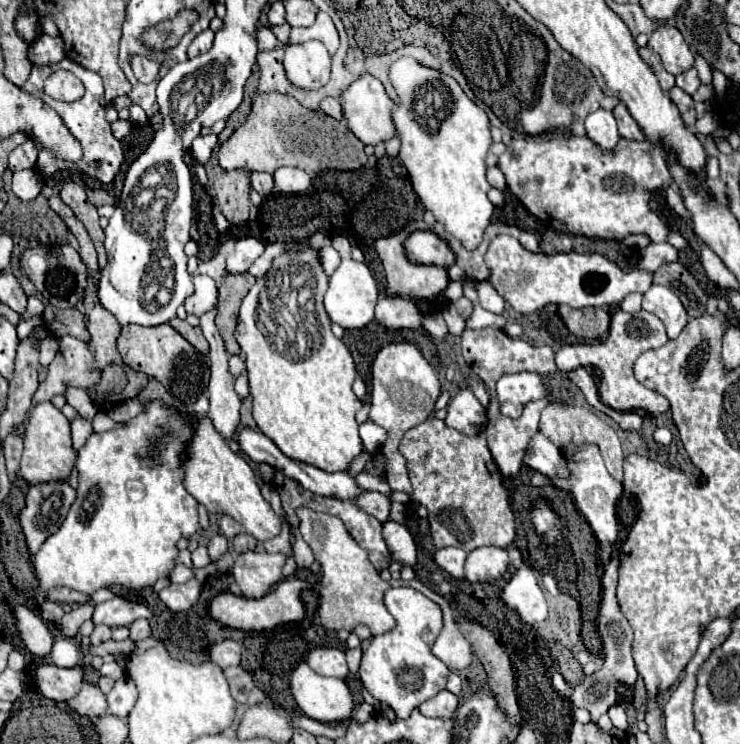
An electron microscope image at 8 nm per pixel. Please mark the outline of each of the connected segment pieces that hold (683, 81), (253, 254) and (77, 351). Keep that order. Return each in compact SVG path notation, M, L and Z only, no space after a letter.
M692 67L692 69L688 69L688 71L684 71L684 73L677 75L676 86L684 89L688 95L694 95L694 91L700 87L700 79L698 79L696 69Z
M254 237L240 239L234 247L234 253L226 259L226 269L230 273L244 273L262 251L264 251L264 243L260 243L258 239Z
M70 335L62 337L54 361L48 365L48 379L34 393L32 405L36 405L38 401L48 401L56 393L64 395L66 383L90 389L100 379L100 373L92 369L92 363L92 353L88 351L88 345L84 341Z

